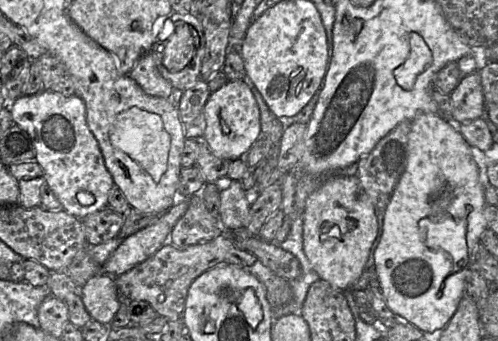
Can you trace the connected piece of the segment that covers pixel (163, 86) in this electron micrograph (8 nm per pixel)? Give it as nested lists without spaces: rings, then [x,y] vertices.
[[[151,52],[140,57],[128,75],[147,95],[167,98],[173,91],[171,83],[158,71]]]

